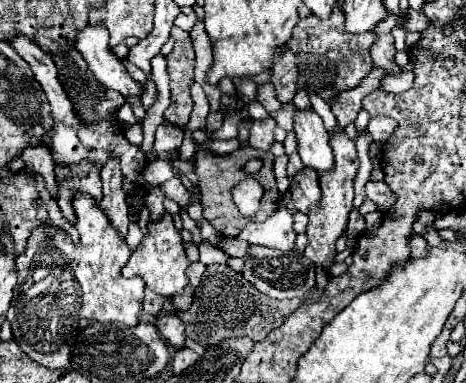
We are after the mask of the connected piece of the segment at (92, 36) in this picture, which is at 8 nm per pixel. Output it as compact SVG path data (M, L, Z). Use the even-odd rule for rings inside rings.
M87 24L77 30L75 46L101 84L123 96L141 96L141 86L127 74L123 58L109 48L109 32L103 24Z

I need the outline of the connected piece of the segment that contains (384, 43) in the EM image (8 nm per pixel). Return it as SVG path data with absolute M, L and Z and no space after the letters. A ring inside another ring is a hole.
M387 14L385 20L381 20L373 32L377 34L377 40L373 42L371 46L371 58L373 58L373 64L379 66L379 68L385 68L387 74L399 74L401 68L393 62L393 56L395 56L395 46L393 46L393 36L391 36L391 30L395 26L405 26L405 20L395 16L395 14Z

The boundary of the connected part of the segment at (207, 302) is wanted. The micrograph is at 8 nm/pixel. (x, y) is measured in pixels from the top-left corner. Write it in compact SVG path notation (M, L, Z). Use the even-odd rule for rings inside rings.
M213 264L207 266L201 284L195 288L193 304L187 310L177 312L177 316L185 324L185 334L201 344L203 348L209 348L211 344L219 344L225 338L239 338L249 336L253 342L263 342L267 334L277 328L291 312L295 312L303 300L275 300L267 298L261 292L255 292L247 280L243 280L241 272L229 270L225 264Z

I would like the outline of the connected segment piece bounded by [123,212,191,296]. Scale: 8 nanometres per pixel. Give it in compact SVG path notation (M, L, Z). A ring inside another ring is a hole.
M165 212L165 216L157 222L149 222L147 224L147 234L143 236L141 244L133 250L129 262L123 266L123 276L131 278L131 276L141 276L145 280L145 284L155 290L161 296L175 296L179 294L185 286L187 286L187 274L185 268L189 266L189 258L183 250L183 240L179 236L179 232L173 226L173 218L171 214Z

